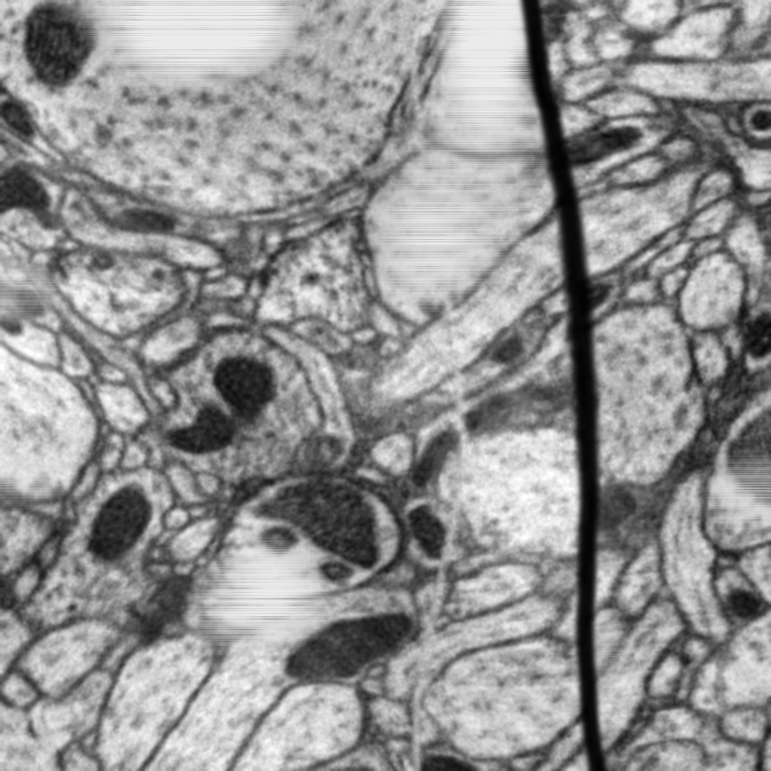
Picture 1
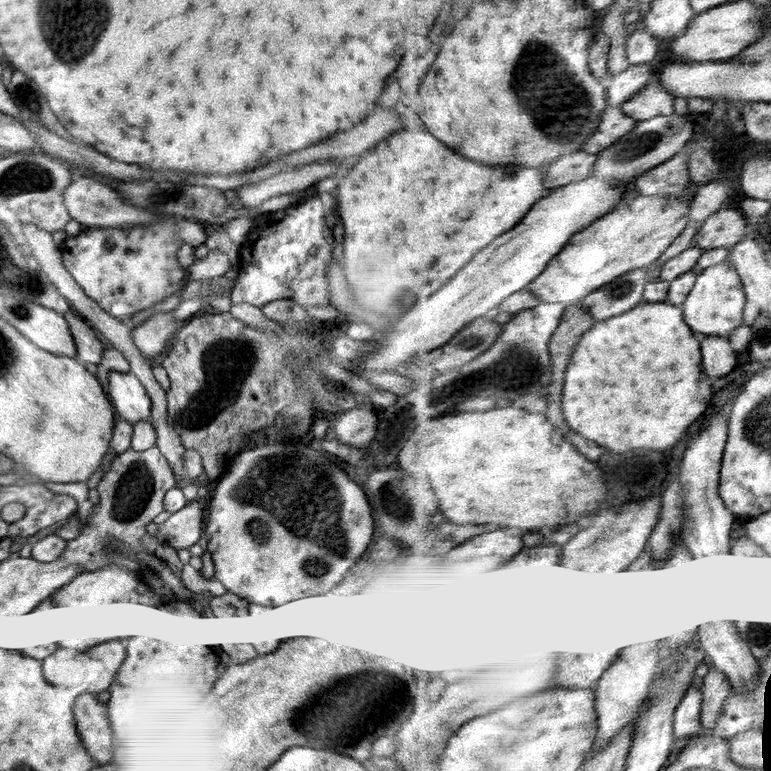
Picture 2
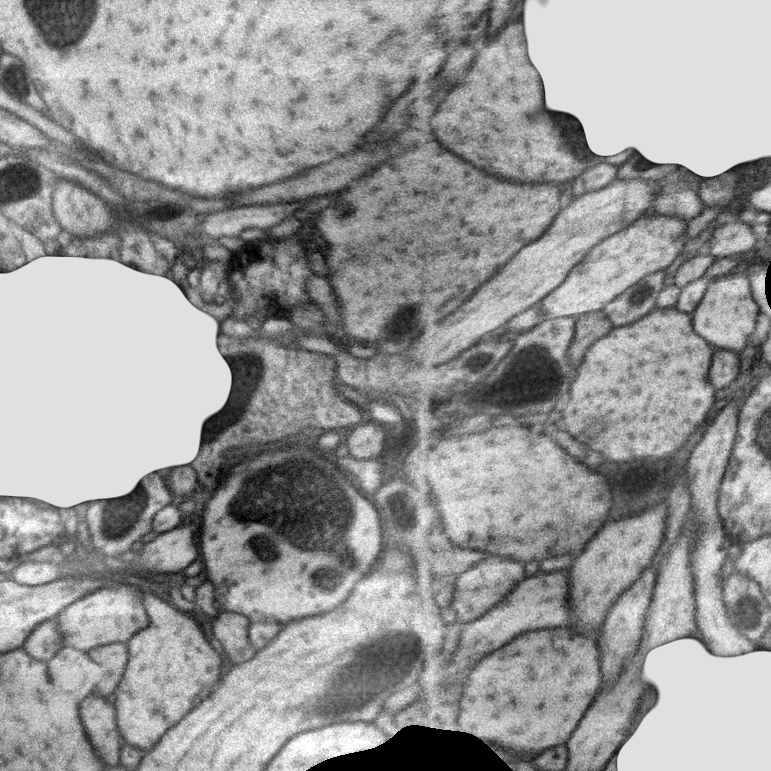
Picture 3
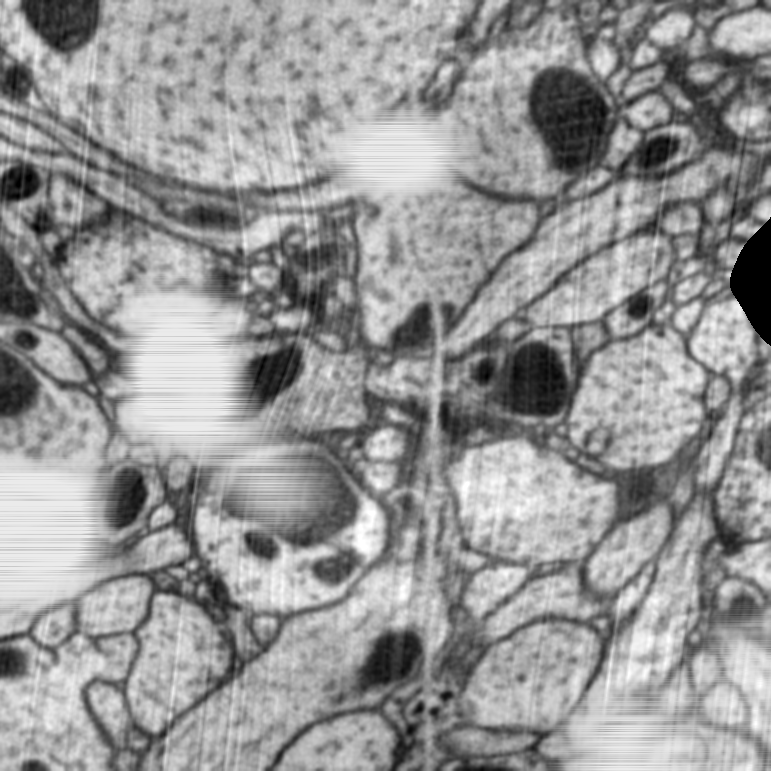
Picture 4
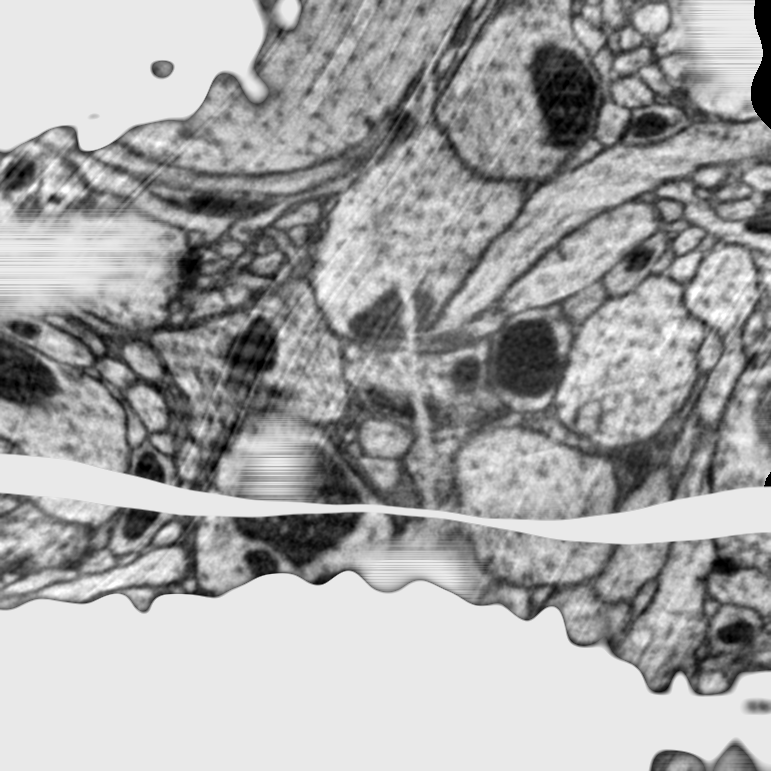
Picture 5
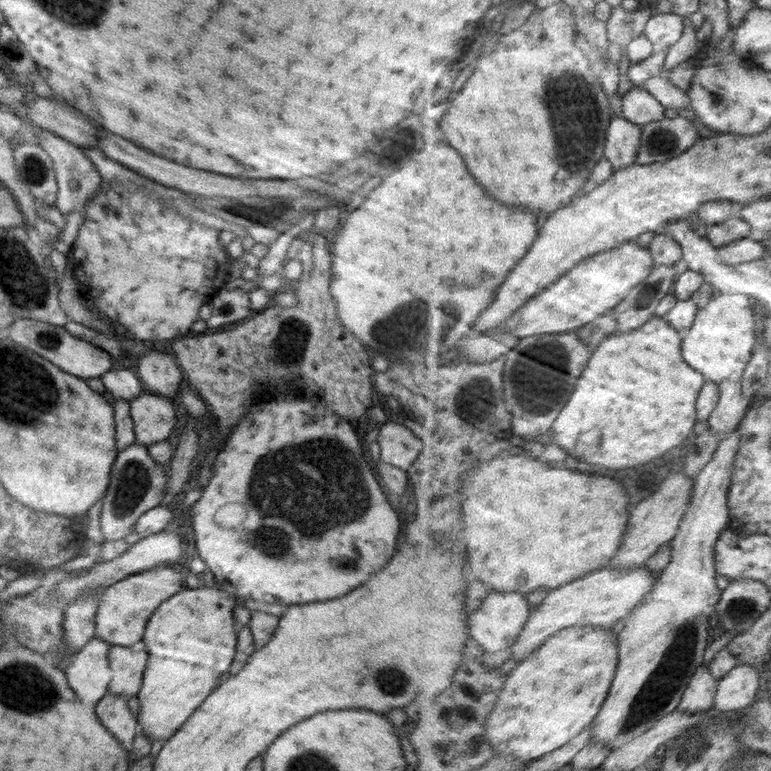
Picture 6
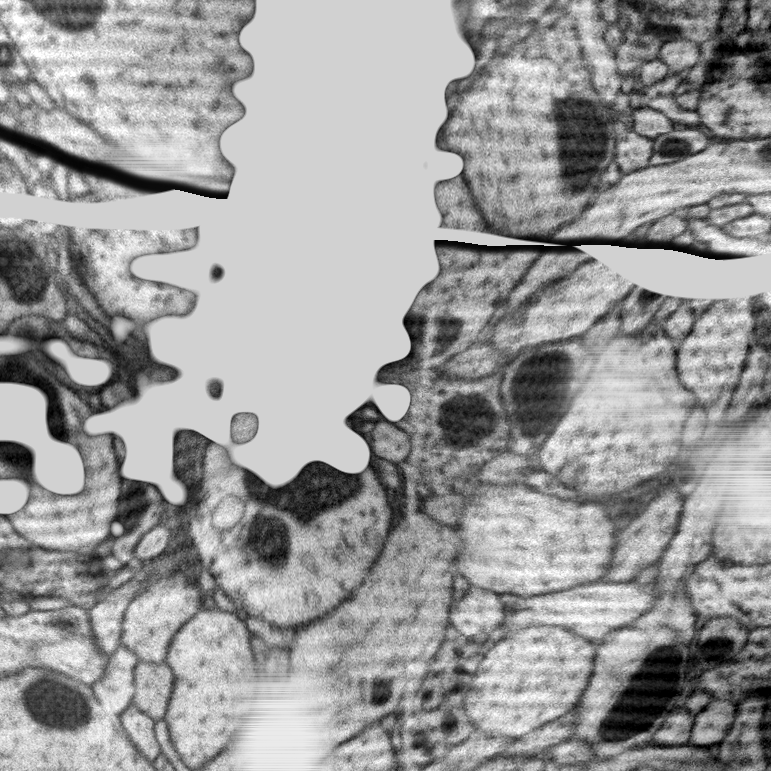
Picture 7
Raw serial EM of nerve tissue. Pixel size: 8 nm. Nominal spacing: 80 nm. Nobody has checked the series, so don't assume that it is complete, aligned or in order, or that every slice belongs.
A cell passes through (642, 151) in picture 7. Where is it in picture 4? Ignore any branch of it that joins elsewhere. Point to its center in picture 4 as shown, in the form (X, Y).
(626, 141)

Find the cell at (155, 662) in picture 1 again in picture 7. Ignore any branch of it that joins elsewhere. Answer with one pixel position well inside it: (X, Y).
(216, 678)

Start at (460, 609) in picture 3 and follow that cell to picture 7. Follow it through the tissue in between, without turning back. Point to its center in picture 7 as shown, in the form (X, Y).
(484, 611)

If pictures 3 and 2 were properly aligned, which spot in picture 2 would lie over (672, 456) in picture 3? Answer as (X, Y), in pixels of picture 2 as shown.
(670, 446)

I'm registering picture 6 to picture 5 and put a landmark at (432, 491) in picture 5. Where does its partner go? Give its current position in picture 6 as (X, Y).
(427, 505)

